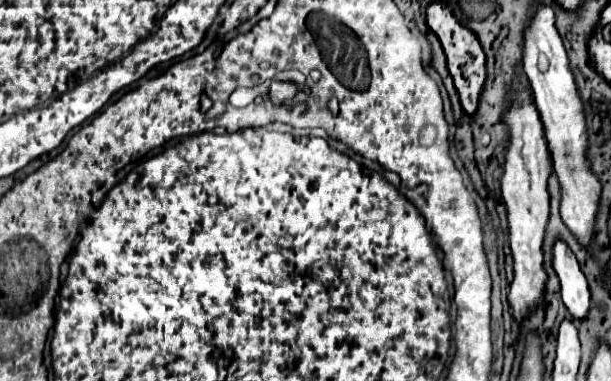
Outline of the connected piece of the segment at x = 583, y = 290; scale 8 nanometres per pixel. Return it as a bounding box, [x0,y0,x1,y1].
[553,239,589,319]

